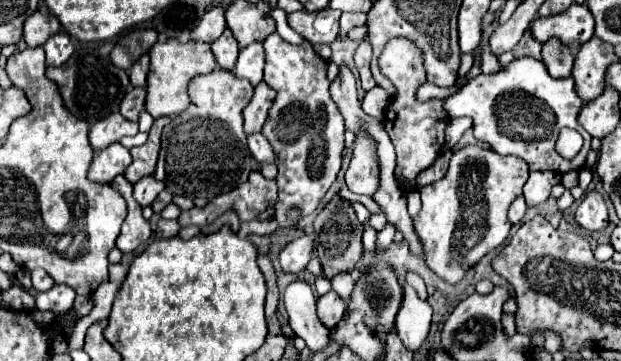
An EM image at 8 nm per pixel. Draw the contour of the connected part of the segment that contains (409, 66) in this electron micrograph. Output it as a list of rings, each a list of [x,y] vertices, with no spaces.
[[[392,38],[386,42],[380,58],[378,58],[380,72],[396,86],[396,96],[392,98],[386,116],[384,126],[386,132],[396,148],[396,180],[398,184],[414,182],[418,172],[432,166],[432,162],[438,158],[440,148],[444,146],[444,130],[448,126],[448,114],[444,112],[442,100],[430,100],[430,102],[418,102],[416,90],[420,84],[426,82],[424,74],[424,56],[412,40],[404,38]]]

